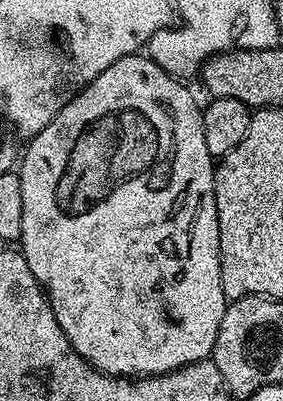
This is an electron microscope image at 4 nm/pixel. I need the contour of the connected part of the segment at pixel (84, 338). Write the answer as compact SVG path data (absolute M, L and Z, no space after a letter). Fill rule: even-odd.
M137 52L126 56L122 60L114 60L114 64L110 64L110 68L106 68L106 72L98 75L84 90L78 91L74 100L70 100L70 104L66 104L66 108L62 108L62 112L58 112L58 116L54 116L54 120L50 120L50 124L46 124L46 128L42 128L42 132L38 132L30 139L30 143L25 145L28 147L25 150L23 147L22 157L18 162L18 173L22 180L22 236L18 243L19 249L24 255L26 264L30 264L30 272L34 272L34 276L44 287L44 293L48 295L48 302L52 305L54 316L58 320L62 332L66 332L70 344L96 370L101 370L104 374L111 374L113 377L152 377L155 374L165 374L195 362L211 359L212 349L218 340L218 328L222 324L226 299L222 288L222 268L220 267L218 208L214 200L214 180L216 179L214 159L212 153L206 148L204 115L201 103L196 103L195 96L184 86L187 85L181 79L170 76L162 68L158 68L158 64L154 64L152 59L143 53Z

